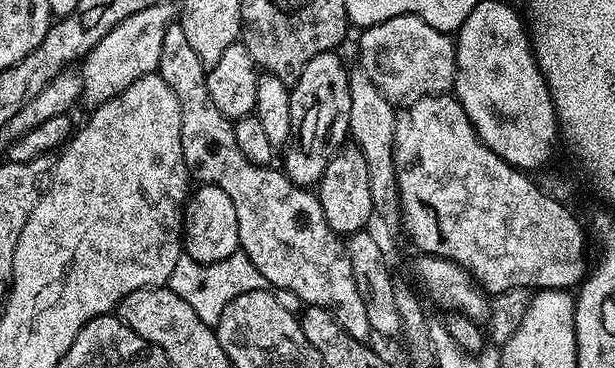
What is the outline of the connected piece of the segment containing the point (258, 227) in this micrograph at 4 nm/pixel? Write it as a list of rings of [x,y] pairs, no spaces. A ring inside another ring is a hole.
[[[177,24],[168,26],[165,40],[161,40],[161,60],[157,73],[165,80],[165,84],[169,84],[169,88],[173,88],[173,96],[177,96],[177,104],[181,108],[181,152],[190,177],[194,181],[196,178],[196,183],[221,188],[233,200],[239,233],[238,249],[247,254],[255,270],[261,272],[265,282],[276,291],[288,290],[293,297],[300,298],[303,304],[326,306],[334,313],[337,324],[349,332],[349,336],[358,342],[367,342],[373,331],[365,304],[361,304],[361,292],[357,292],[357,284],[353,284],[353,268],[349,268],[344,239],[327,226],[318,197],[310,189],[296,186],[282,169],[254,166],[245,160],[245,156],[241,156],[241,148],[237,148],[237,139],[233,136],[232,119],[213,105],[205,68],[197,52],[193,52],[193,47],[189,45],[185,32]]]

